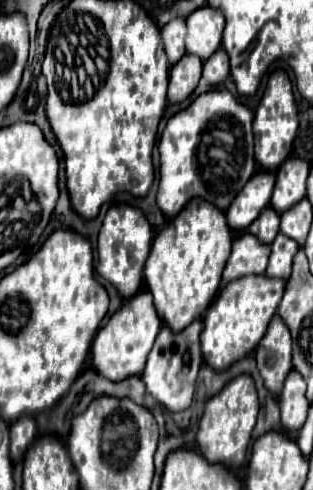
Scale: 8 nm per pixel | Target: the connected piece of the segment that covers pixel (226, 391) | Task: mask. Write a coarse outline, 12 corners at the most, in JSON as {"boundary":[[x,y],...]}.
{"boundary":[[251,375],[205,405],[197,431],[209,463],[241,467],[259,415]]}

